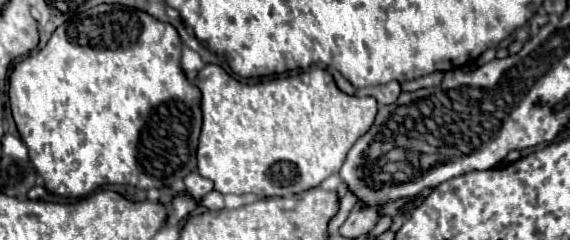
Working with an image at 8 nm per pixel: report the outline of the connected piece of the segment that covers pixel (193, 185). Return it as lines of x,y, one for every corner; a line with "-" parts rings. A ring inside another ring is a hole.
192,172
184,178
184,184
186,184
186,190
194,196
194,198
200,198
208,192
212,192
214,184
208,180
208,178
202,178
198,172

